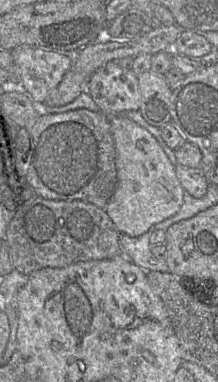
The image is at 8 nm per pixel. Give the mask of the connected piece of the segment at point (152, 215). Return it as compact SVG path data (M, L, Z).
M124 116L109 117L116 148L117 184L105 211L120 235L126 234L130 237L139 237L146 233L153 225L179 212L184 202L185 190L178 180L175 169L176 165L171 163L157 139L148 130L135 123L134 120L129 120Z

